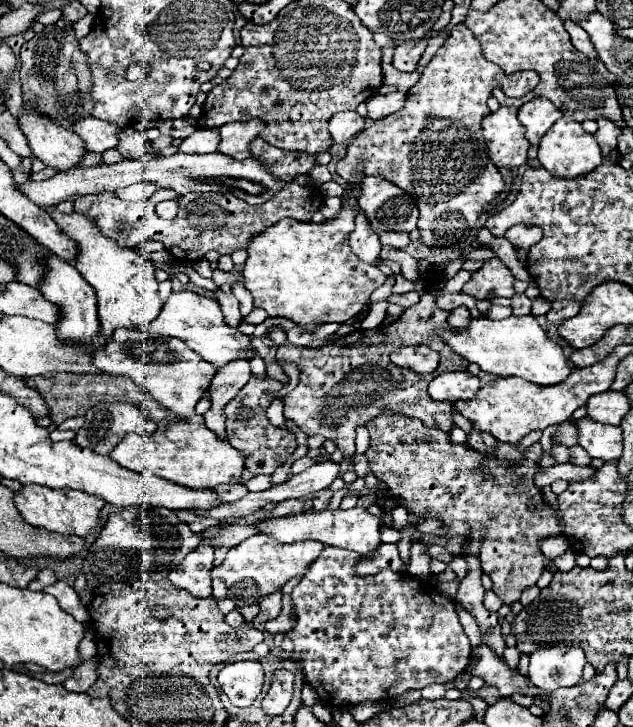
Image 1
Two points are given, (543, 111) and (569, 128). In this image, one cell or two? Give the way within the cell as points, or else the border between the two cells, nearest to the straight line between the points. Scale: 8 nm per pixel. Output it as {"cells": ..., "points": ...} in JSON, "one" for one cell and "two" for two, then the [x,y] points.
{"cells":"two","points":[[539,145],[539,143],[542,141],[542,138],[546,135],[546,132],[550,130],[550,128],[563,115]]}

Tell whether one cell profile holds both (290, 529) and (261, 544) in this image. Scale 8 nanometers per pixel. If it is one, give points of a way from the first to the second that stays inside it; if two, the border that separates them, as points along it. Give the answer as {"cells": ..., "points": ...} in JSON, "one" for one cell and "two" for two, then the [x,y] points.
{"cells":"two","points":[[259,532],[262,534],[267,534],[269,537],[275,539],[275,541],[279,541],[279,543],[316,541],[321,542],[325,547]]}

